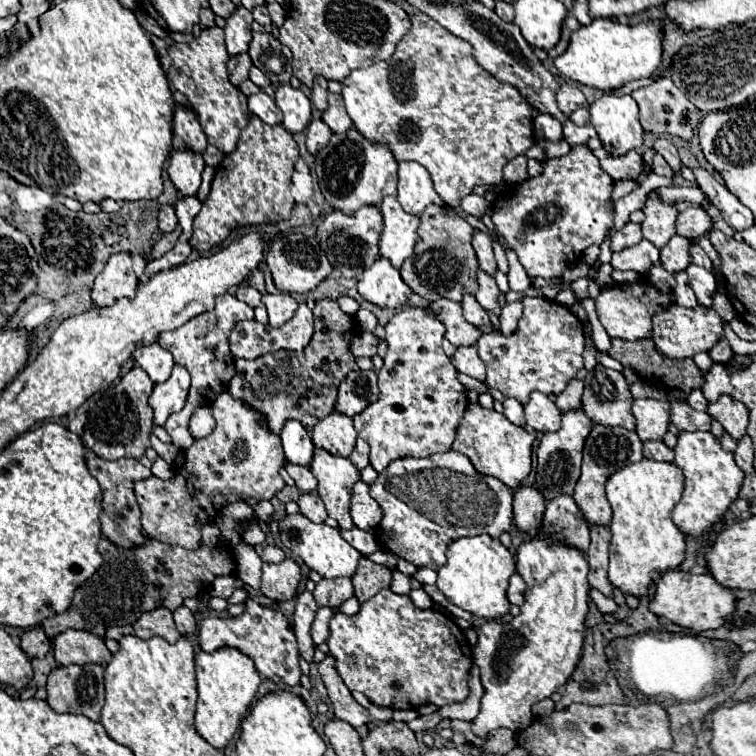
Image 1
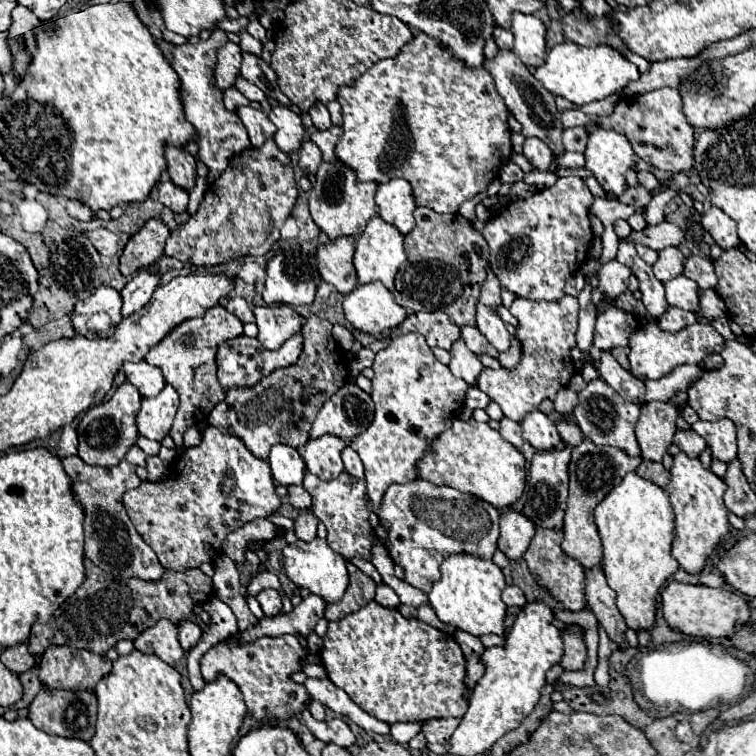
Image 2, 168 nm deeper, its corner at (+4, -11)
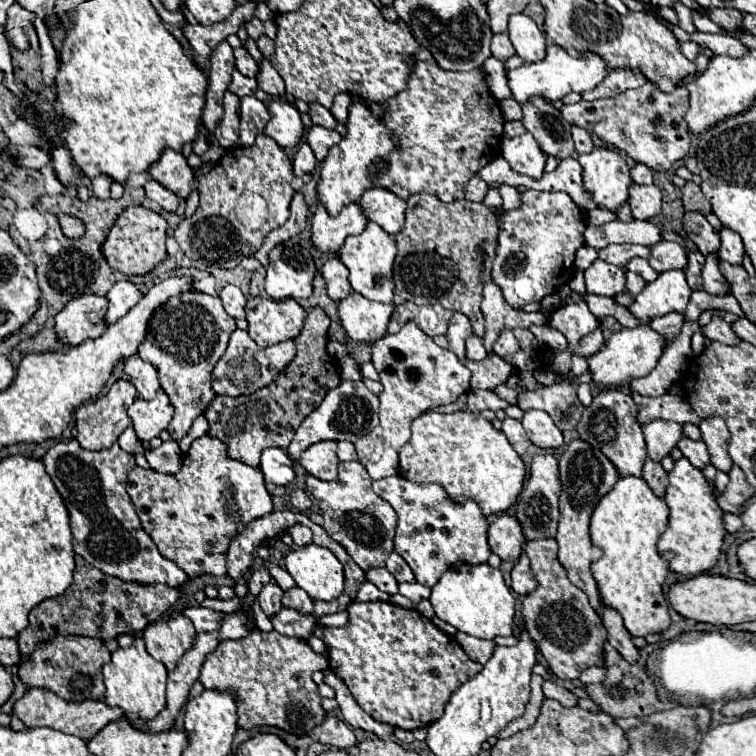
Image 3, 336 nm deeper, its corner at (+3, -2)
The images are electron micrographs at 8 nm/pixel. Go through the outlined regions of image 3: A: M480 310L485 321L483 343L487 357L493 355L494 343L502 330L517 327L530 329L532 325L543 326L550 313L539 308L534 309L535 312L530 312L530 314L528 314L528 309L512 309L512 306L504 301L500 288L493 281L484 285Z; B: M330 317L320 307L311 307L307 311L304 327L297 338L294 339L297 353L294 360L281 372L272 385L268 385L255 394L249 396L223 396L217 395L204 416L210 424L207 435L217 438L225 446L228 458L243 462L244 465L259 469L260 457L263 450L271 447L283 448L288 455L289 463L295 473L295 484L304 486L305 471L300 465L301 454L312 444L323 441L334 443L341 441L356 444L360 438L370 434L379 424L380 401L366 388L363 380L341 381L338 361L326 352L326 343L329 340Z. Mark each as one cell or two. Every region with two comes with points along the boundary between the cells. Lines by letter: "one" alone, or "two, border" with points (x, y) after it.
A: one
B: two, border (341, 381), (336, 387), (333, 387), (325, 394), (319, 404), (299, 424), (285, 449)

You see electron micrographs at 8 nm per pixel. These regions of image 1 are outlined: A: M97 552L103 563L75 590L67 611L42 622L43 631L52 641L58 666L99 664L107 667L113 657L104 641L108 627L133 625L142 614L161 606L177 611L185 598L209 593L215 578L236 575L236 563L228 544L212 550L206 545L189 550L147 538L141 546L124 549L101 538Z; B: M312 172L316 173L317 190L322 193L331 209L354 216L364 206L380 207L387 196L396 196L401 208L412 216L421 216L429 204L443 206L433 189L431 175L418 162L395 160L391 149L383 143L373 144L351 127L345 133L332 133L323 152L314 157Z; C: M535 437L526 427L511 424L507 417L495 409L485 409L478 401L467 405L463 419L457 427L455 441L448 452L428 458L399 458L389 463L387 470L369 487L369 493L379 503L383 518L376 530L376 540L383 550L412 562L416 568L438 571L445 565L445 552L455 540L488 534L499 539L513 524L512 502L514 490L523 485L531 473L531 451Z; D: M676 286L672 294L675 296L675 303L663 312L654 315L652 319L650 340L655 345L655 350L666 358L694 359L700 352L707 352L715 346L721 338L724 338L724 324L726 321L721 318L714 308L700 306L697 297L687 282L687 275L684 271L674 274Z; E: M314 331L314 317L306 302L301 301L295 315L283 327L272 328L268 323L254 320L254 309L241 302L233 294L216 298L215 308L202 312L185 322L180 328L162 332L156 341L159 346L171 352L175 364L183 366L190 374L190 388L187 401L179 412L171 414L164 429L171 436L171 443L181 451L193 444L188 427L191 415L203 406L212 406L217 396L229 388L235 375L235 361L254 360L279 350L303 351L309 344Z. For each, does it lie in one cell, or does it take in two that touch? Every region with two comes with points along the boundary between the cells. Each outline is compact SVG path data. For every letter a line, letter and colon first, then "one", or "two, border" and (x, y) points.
A: two, border (103, 639), (87, 630), (68, 628), (61, 631), (51, 640)
B: two, border (398, 163), (397, 179), (394, 195)
C: two, border (449, 449), (459, 451), (481, 474), (496, 477), (513, 491)
D: two, border (675, 303), (684, 307), (698, 305)
E: two, border (253, 319), (240, 321), (228, 336), (227, 341), (230, 354), (236, 360)

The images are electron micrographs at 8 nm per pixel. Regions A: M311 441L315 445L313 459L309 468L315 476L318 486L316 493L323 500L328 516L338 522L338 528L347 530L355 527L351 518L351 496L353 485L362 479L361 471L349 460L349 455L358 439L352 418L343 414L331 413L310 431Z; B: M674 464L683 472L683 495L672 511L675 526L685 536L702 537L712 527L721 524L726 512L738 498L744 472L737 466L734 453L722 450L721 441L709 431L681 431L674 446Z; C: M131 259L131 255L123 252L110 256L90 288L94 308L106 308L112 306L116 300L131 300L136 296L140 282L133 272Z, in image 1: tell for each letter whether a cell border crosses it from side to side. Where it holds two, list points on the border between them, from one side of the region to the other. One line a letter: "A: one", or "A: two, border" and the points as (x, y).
A: two, border (315, 449), (319, 447), (332, 455), (348, 458)
B: one
C: one

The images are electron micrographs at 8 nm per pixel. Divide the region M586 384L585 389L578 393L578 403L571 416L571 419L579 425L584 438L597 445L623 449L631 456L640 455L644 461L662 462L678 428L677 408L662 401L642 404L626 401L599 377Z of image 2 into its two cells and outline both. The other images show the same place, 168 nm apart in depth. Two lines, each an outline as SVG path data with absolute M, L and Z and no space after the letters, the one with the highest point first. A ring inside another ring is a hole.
M597 377L586 383L585 389L578 393L578 403L573 409L571 419L579 425L584 438L597 445L607 445L623 449L631 456L640 455L641 451L635 434L642 404L623 399L613 387Z
M667 402L642 403L635 434L644 461L662 462L678 428L677 416L677 408Z

